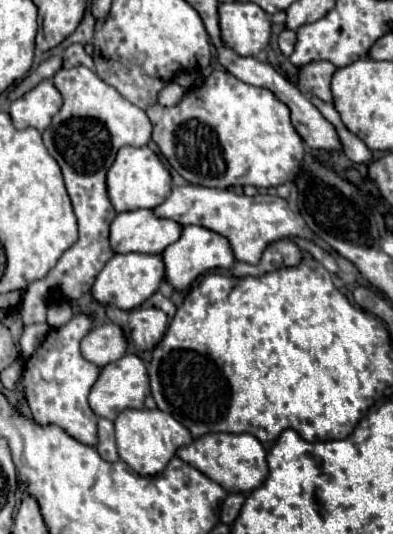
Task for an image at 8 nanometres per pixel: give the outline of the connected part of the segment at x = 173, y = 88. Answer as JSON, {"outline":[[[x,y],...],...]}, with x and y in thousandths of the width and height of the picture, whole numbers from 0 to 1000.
{"outline":[[[427,155],[407,174],[402,174],[402,193],[407,197],[443,197],[448,189],[458,189],[458,182],[468,178],[468,163],[448,159],[448,155]]]}

